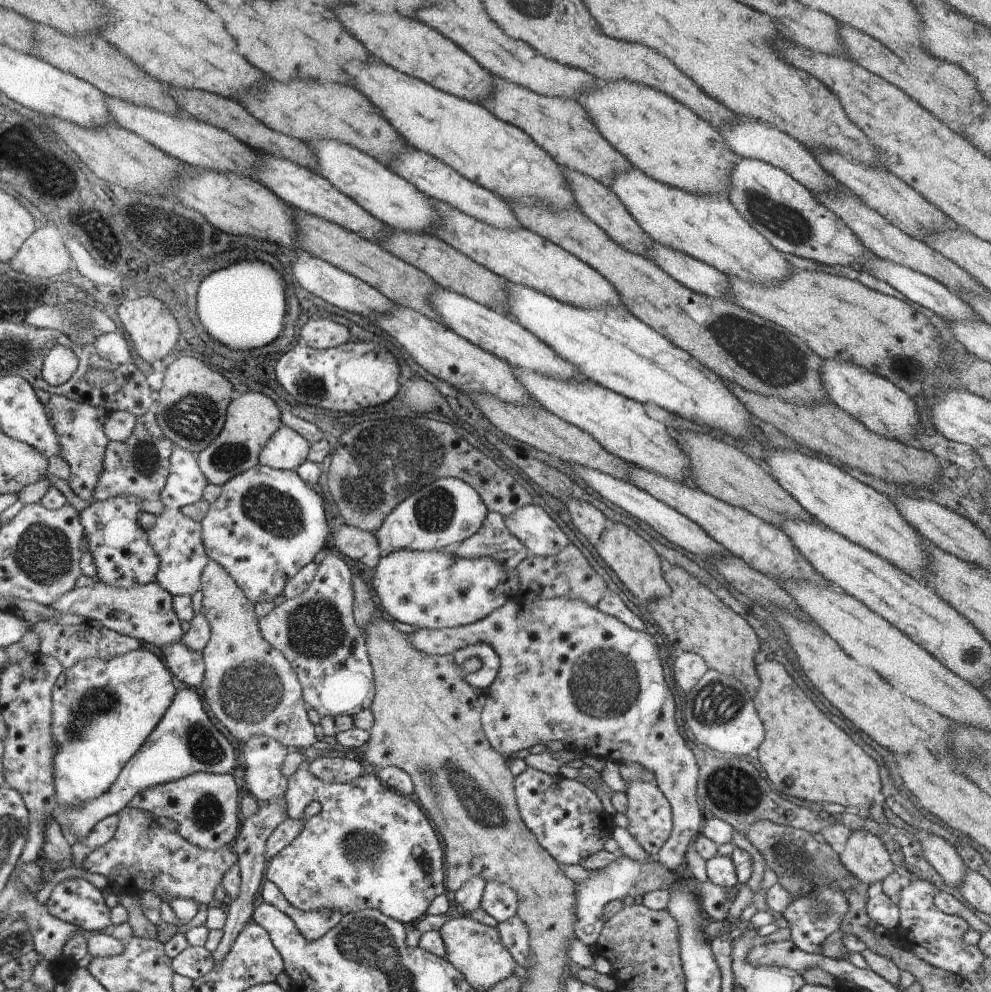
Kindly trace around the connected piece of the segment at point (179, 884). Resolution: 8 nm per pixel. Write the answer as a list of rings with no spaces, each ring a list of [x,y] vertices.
[[[128,805],[120,814],[119,830],[108,843],[90,852],[82,867],[90,872],[106,876],[109,888],[118,886],[127,894],[146,891],[170,905],[174,900],[192,899],[208,904],[214,898],[216,888],[230,868],[237,864],[238,856],[230,846],[220,850],[201,849],[190,844],[178,831],[162,828],[148,811]]]

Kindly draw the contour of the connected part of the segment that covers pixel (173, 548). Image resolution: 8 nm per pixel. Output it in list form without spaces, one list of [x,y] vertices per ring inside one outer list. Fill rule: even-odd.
[[[180,447],[174,448],[170,464],[166,486],[159,494],[159,499],[164,504],[164,512],[156,515],[154,526],[148,530],[148,540],[152,542],[152,548],[159,552],[158,584],[167,589],[172,596],[192,596],[201,590],[203,571],[209,563],[208,552],[204,552],[200,540],[200,522],[188,518],[183,512],[183,507],[200,502],[203,499],[203,490],[209,483],[199,467],[198,457],[192,452]]]

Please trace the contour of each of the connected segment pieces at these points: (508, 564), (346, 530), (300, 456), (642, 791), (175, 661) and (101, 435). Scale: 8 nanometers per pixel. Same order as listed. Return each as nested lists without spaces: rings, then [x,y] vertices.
[[[494,512],[492,516],[488,516],[488,524],[484,524],[484,532],[478,532],[476,536],[472,536],[472,540],[463,540],[449,550],[458,558],[490,556],[494,562],[500,562],[508,570],[515,570],[520,561],[530,554],[526,546],[510,534],[503,516]]]
[[[345,524],[333,536],[334,546],[338,548],[338,552],[344,553],[344,556],[358,560],[370,568],[376,568],[380,564],[383,555],[375,533]]]
[[[288,426],[276,431],[268,440],[268,448],[260,451],[260,464],[275,469],[296,470],[308,458],[310,444]]]
[[[635,780],[627,782],[626,786],[628,806],[624,814],[629,820],[626,830],[648,854],[656,858],[664,843],[671,838],[671,832],[674,830],[671,803],[667,799],[667,795],[662,790],[658,790],[658,786],[654,786],[654,782]]]
[[[181,640],[164,646],[160,651],[167,660],[168,668],[175,673],[178,682],[183,686],[199,688],[206,674],[203,652],[188,648]]]
[[[53,394],[47,403],[48,416],[51,417],[52,424],[55,425],[55,432],[59,436],[59,455],[68,462],[71,468],[70,488],[81,500],[89,503],[94,498],[94,486],[98,482],[100,472],[103,471],[105,452],[109,443],[103,427],[109,411],[104,410],[104,407],[96,407],[77,403],[57,394]]]

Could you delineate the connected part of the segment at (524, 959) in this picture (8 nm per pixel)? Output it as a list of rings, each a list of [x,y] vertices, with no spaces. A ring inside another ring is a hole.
[[[517,916],[497,924],[498,934],[501,936],[504,948],[510,952],[512,958],[523,968],[528,966],[530,957],[529,932],[526,924]]]

